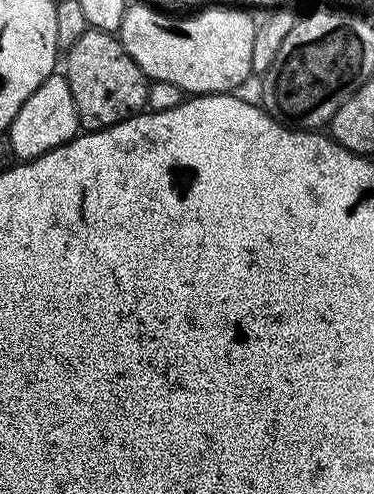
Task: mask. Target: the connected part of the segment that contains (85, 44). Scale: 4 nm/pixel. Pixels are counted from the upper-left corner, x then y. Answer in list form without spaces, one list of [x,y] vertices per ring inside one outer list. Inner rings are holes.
[[[90,29],[63,58],[63,73],[75,100],[77,120],[82,131],[105,130],[146,109],[150,79],[131,60],[117,34]]]

